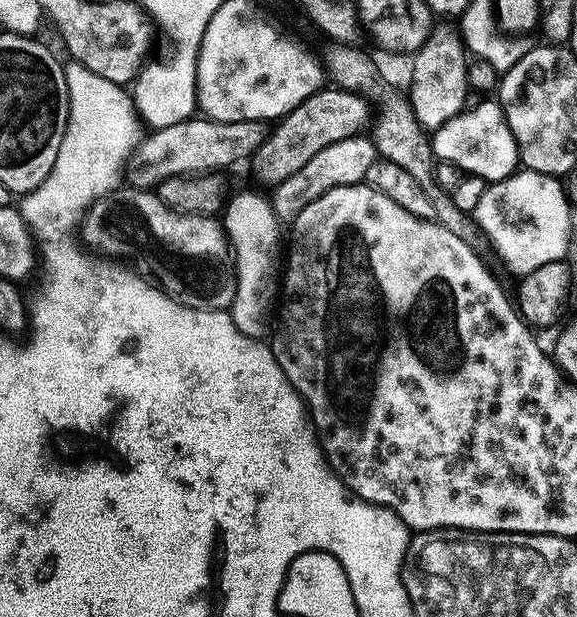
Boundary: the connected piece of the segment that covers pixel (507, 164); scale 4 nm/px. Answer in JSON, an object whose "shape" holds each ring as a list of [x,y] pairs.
{"shape":[[[486,98],[483,104],[467,107],[456,118],[452,118],[432,136],[434,155],[439,161],[454,164],[463,173],[479,176],[487,182],[503,180],[514,175],[520,168],[518,143],[512,138],[502,105]]]}

